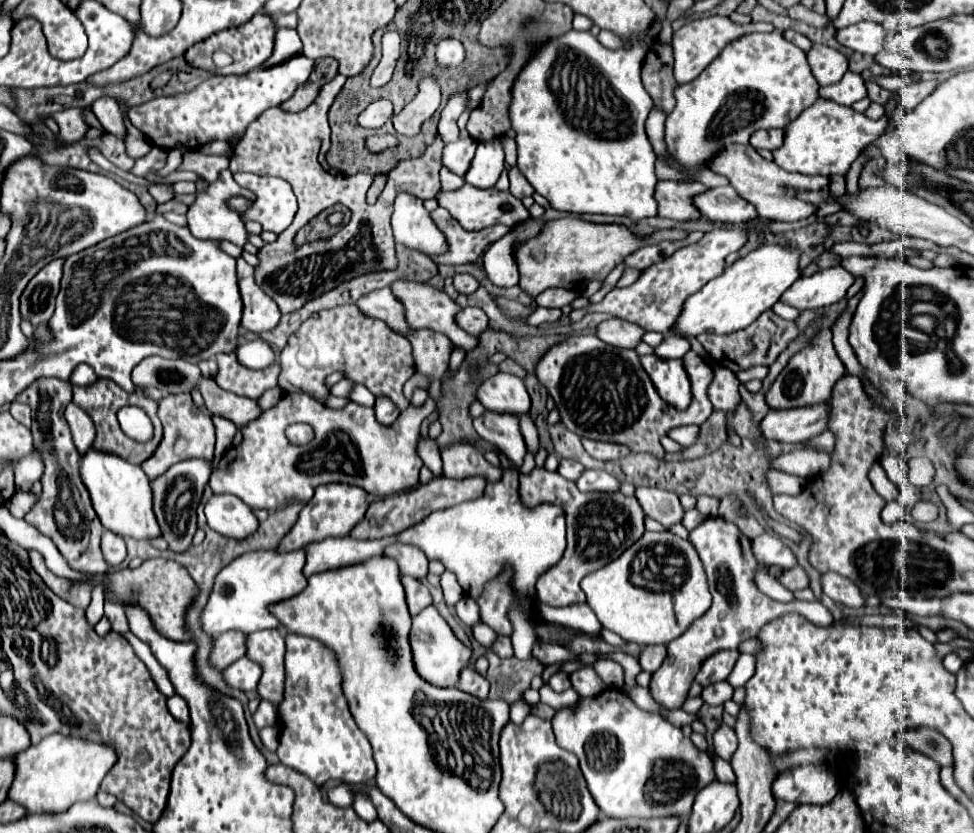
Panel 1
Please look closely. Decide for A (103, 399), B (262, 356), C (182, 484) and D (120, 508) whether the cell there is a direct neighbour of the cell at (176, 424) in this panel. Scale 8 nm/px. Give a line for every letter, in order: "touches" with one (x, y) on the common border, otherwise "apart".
A: touches (162, 434)
B: apart
C: touches (180, 461)
D: touches (144, 474)

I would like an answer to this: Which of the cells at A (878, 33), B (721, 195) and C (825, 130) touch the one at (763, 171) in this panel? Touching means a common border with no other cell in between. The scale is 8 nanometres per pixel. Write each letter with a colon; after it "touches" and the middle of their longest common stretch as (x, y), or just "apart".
A: apart
B: touches (745, 199)
C: touches (797, 172)

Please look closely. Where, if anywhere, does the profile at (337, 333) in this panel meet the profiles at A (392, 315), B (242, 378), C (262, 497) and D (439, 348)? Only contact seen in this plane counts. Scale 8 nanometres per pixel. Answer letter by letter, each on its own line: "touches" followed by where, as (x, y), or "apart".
A: touches (377, 319)
B: touches (278, 371)
C: touches (306, 394)
D: touches (412, 350)

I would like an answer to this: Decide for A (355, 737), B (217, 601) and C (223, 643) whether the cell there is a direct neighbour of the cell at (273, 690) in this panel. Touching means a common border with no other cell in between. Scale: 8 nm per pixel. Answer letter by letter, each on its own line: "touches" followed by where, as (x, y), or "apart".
A: touches (283, 669)
B: touches (265, 629)
C: touches (246, 645)

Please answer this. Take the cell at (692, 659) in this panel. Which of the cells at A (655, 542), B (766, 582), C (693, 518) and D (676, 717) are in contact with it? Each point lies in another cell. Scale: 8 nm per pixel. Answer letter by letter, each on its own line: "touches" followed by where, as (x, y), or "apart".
A: touches (707, 587)
B: touches (761, 590)
C: touches (698, 525)
D: touches (673, 707)

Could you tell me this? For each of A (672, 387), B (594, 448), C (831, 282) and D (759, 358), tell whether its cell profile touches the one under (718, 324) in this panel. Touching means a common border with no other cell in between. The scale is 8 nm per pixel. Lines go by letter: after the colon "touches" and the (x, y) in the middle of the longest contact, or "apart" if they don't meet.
A: apart
B: apart
C: touches (789, 286)
D: touches (735, 331)

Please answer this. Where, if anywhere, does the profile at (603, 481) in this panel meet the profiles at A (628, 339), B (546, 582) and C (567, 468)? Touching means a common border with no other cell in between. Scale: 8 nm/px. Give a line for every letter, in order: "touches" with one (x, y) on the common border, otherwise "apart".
A: apart
B: touches (593, 491)
C: touches (580, 475)

